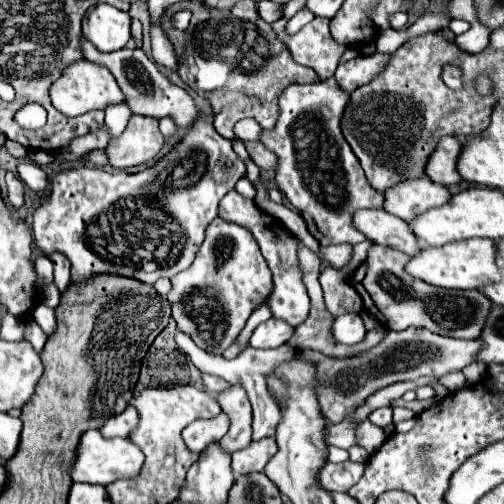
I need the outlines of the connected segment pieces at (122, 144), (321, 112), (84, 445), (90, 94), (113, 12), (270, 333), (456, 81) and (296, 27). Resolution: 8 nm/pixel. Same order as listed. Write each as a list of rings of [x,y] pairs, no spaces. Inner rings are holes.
[[[132,115],[126,131],[120,137],[110,139],[106,147],[108,165],[114,169],[126,169],[152,161],[164,147],[164,137],[158,129],[158,119]]]
[[[334,77],[320,83],[288,85],[278,99],[280,115],[274,129],[264,129],[260,133],[260,143],[266,149],[272,149],[272,153],[276,153],[278,157],[278,167],[274,177],[276,187],[286,195],[286,199],[294,205],[294,209],[300,211],[300,215],[308,225],[308,231],[318,239],[320,245],[362,243],[366,237],[352,227],[352,215],[356,209],[362,209],[362,207],[374,207],[374,209],[382,207],[382,197],[384,197],[366,181],[366,175],[356,155],[352,153],[350,145],[340,133],[340,117],[346,103],[348,103],[348,93],[344,93],[336,85]]]
[[[90,429],[80,437],[80,443],[76,447],[76,455],[70,467],[70,477],[72,481],[78,481],[78,483],[108,485],[118,479],[136,477],[142,465],[144,465],[144,453],[130,439],[122,439],[122,437],[104,439],[98,429]]]
[[[78,59],[76,63],[70,63],[64,69],[62,77],[56,79],[56,83],[52,83],[50,99],[52,99],[52,105],[60,113],[64,113],[68,117],[76,117],[76,115],[88,113],[92,109],[104,109],[108,105],[122,103],[124,95],[122,95],[122,91],[118,87],[114,75],[108,71],[108,67],[92,63],[92,61],[86,61],[86,59]]]
[[[98,3],[88,9],[82,21],[82,33],[96,45],[98,51],[110,53],[126,47],[130,41],[130,15],[108,5]]]
[[[272,317],[254,329],[248,345],[258,347],[258,349],[274,349],[274,347],[280,347],[282,343],[286,343],[292,337],[292,331],[294,329],[288,323]]]
[[[444,65],[444,69],[442,69],[442,79],[444,79],[444,83],[446,83],[450,89],[454,89],[454,91],[464,89],[464,81],[462,81],[462,75],[460,75],[460,67],[456,67],[456,65]]]
[[[294,15],[288,23],[286,23],[286,31],[288,33],[296,33],[300,31],[300,27],[304,27],[306,23],[310,23],[314,19],[314,15]]]

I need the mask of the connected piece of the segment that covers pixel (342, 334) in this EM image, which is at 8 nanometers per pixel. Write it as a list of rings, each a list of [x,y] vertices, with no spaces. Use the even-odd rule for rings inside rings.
[[[342,313],[342,315],[334,317],[334,321],[332,321],[332,337],[338,343],[354,345],[354,343],[362,341],[364,335],[366,335],[366,329],[364,329],[364,323],[362,323],[358,313]]]

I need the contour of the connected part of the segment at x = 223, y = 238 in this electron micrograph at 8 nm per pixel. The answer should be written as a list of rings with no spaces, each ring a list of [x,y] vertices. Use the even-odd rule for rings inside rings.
[[[216,217],[206,229],[206,239],[200,245],[194,263],[186,271],[172,277],[168,303],[178,329],[188,333],[200,349],[218,355],[230,347],[254,307],[260,305],[270,293],[272,275],[252,233],[240,225],[232,225]]]

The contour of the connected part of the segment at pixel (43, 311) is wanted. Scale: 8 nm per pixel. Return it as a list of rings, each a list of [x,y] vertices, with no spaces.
[[[40,303],[40,307],[36,307],[34,313],[38,313],[36,315],[36,323],[42,327],[42,331],[46,335],[52,335],[56,331],[56,315],[54,315],[54,309],[50,309],[44,303]]]

